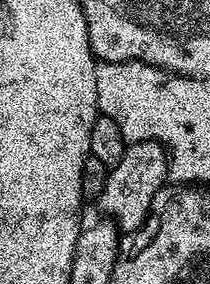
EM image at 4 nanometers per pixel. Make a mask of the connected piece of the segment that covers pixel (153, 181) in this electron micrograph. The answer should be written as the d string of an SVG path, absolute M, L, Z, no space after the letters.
M154 139L129 144L124 157L120 157L120 165L109 168L106 176L106 192L96 200L101 214L113 219L119 232L137 231L150 214L154 195L161 187L167 186L169 170L168 151L163 144Z

